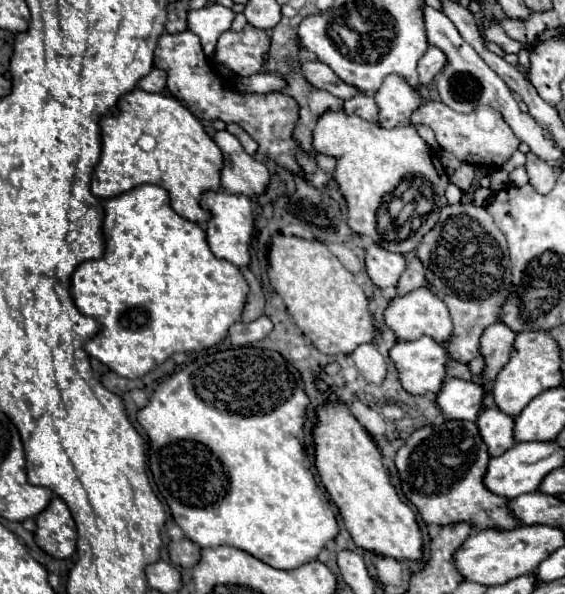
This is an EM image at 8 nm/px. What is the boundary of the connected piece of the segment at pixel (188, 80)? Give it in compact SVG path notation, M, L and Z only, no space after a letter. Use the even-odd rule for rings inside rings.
M183 31L177 35L163 33L159 37L159 45L155 51L155 67L163 69L167 73L167 87L169 93L183 101L185 107L201 121L217 121L221 119L223 123L237 123L241 125L257 143L259 143L259 153L275 161L277 165L301 173L301 167L293 159L293 153L305 153L303 149L311 147L311 131L315 127L315 119L309 111L307 103L293 101L291 97L271 93L271 95L253 95L253 93L239 93L237 89L231 89L225 81L221 81L219 73L207 63L205 53L201 49L199 37L193 35L191 31ZM297 105L299 105L299 119L297 119ZM295 127L295 133L293 133ZM291 133L295 141L291 139Z

